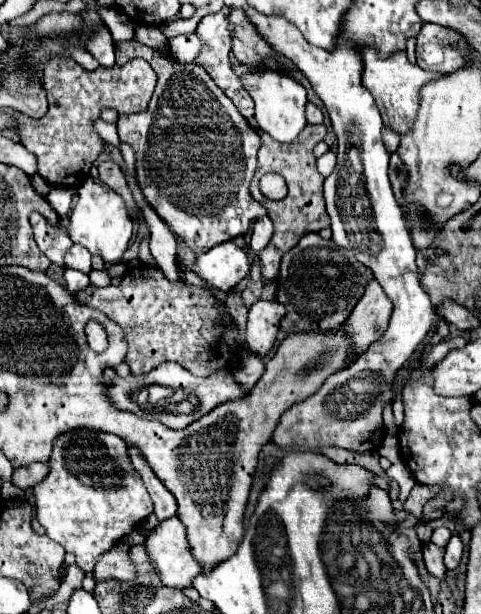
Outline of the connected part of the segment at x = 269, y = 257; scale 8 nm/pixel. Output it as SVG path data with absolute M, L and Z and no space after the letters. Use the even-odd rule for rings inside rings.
M306 125L304 127L304 133L300 133L298 141L292 143L292 145L280 145L278 141L274 141L268 133L260 131L260 137L264 141L264 145L260 147L258 151L258 169L252 177L252 185L250 185L250 195L252 199L260 201L266 211L268 211L268 217L272 219L274 223L274 235L270 239L270 243L260 251L260 267L262 267L262 279L264 279L264 285L272 283L278 279L278 273L280 273L280 259L284 257L284 253L288 253L306 233L312 233L312 231L322 231L326 227L330 227L330 217L326 213L326 207L324 207L324 197L322 197L322 183L324 183L324 177L318 173L316 169L316 157L312 155L312 147L322 141L326 135L326 127L324 125ZM264 173L278 173L286 179L290 191L286 195L286 199L282 201L270 201L266 197L262 197L262 193L258 191L256 183L258 179L264 175Z

